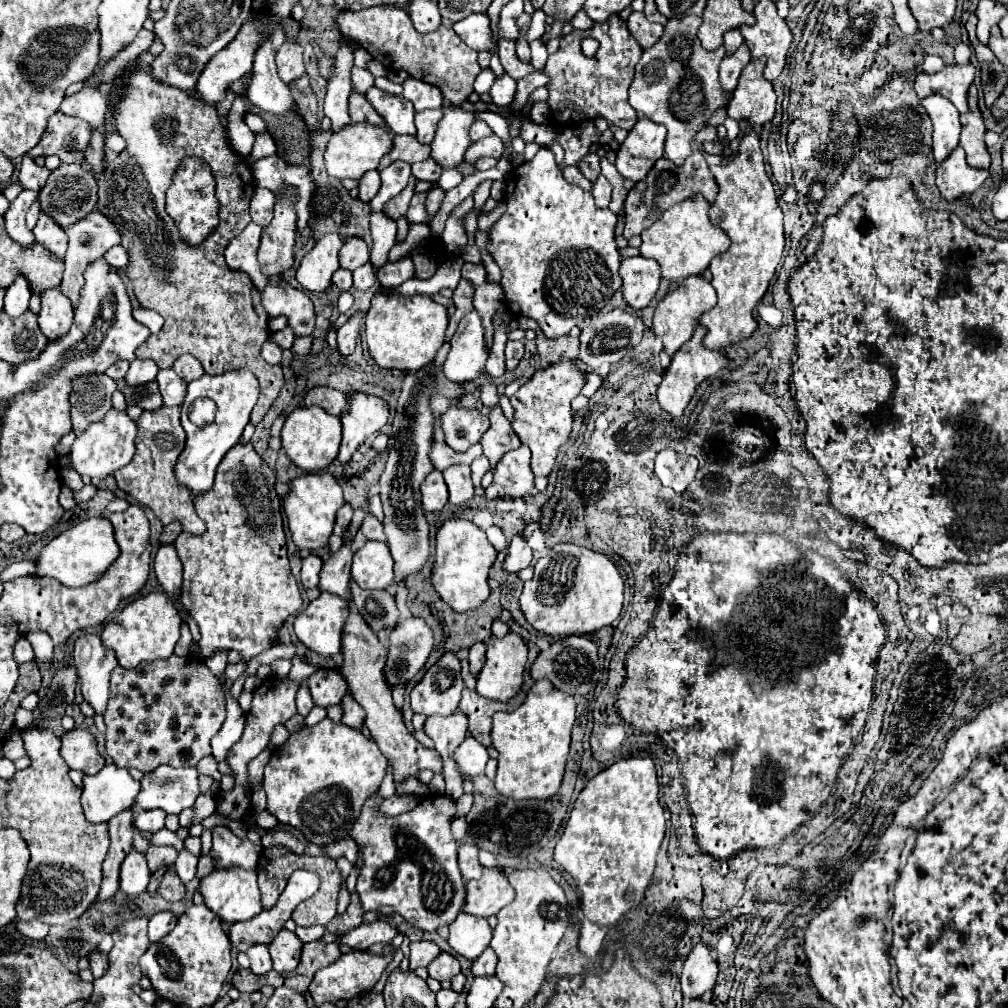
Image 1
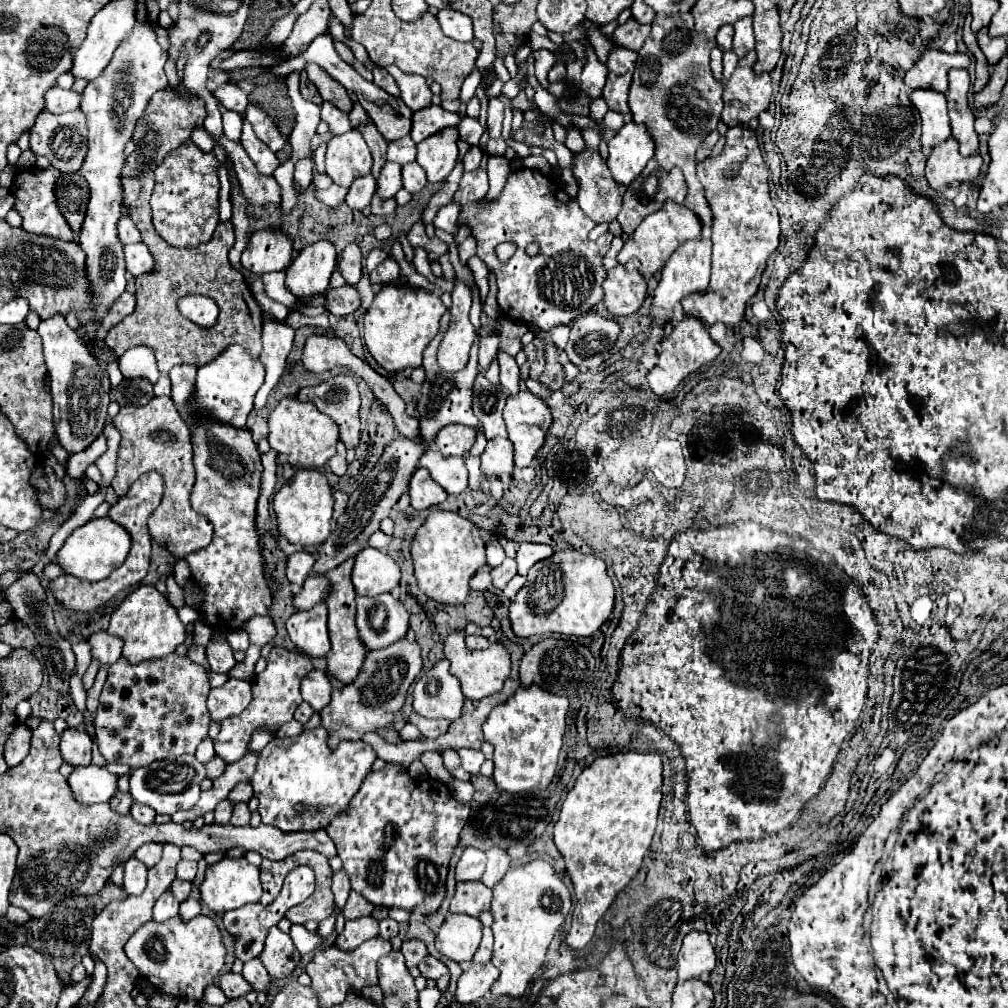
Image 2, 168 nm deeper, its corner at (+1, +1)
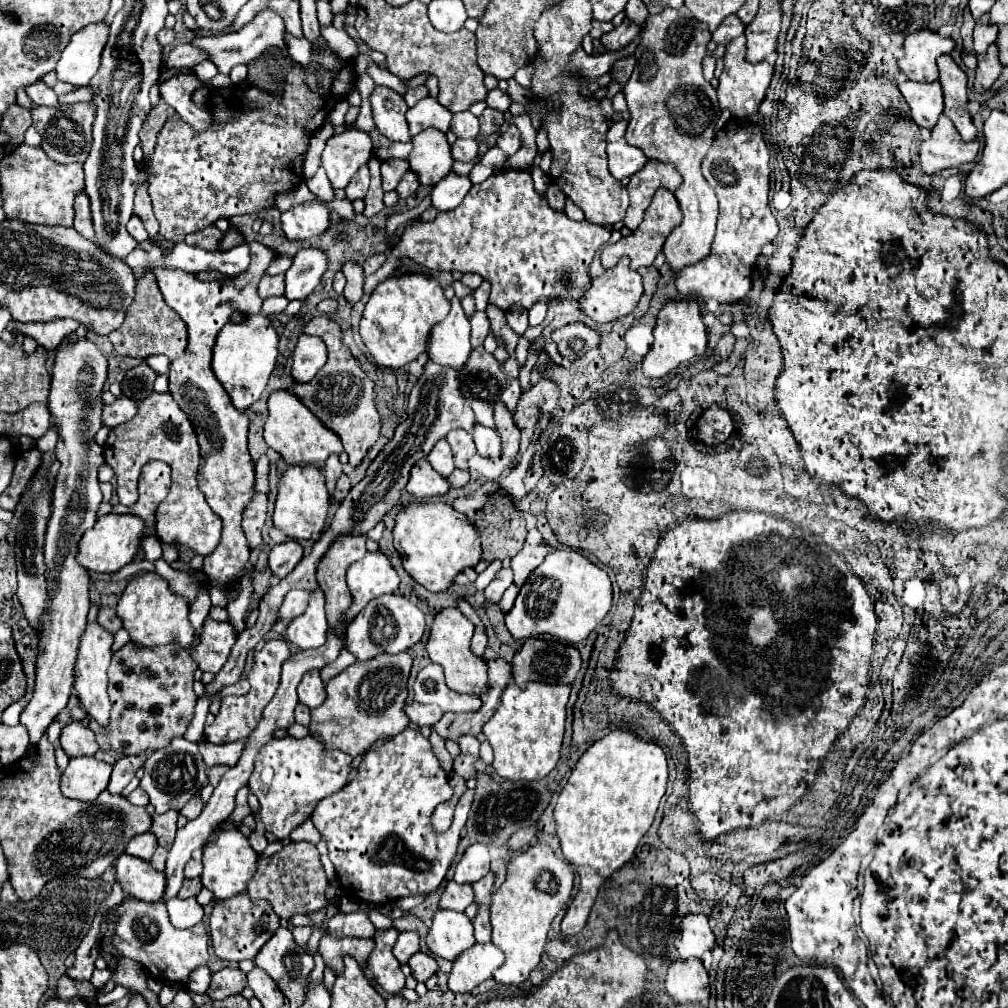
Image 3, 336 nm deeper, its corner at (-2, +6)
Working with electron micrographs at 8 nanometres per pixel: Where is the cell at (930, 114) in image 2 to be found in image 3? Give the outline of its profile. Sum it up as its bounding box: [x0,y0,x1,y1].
[898,80,944,128]

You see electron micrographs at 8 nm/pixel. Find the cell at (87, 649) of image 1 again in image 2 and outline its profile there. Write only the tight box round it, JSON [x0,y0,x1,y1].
[87,631,123,665]

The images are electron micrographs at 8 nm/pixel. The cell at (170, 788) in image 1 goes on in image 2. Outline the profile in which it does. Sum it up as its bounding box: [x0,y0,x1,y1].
[131,755,205,815]

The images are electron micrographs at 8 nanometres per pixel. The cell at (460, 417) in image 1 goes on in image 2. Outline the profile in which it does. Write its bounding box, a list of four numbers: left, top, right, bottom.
[435,423,477,457]

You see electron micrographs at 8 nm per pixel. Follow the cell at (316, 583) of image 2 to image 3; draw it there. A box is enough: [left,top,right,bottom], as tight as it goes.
[276,590,310,624]

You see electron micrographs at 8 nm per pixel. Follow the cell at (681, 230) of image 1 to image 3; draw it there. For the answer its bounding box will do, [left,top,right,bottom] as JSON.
[600,190,682,270]

